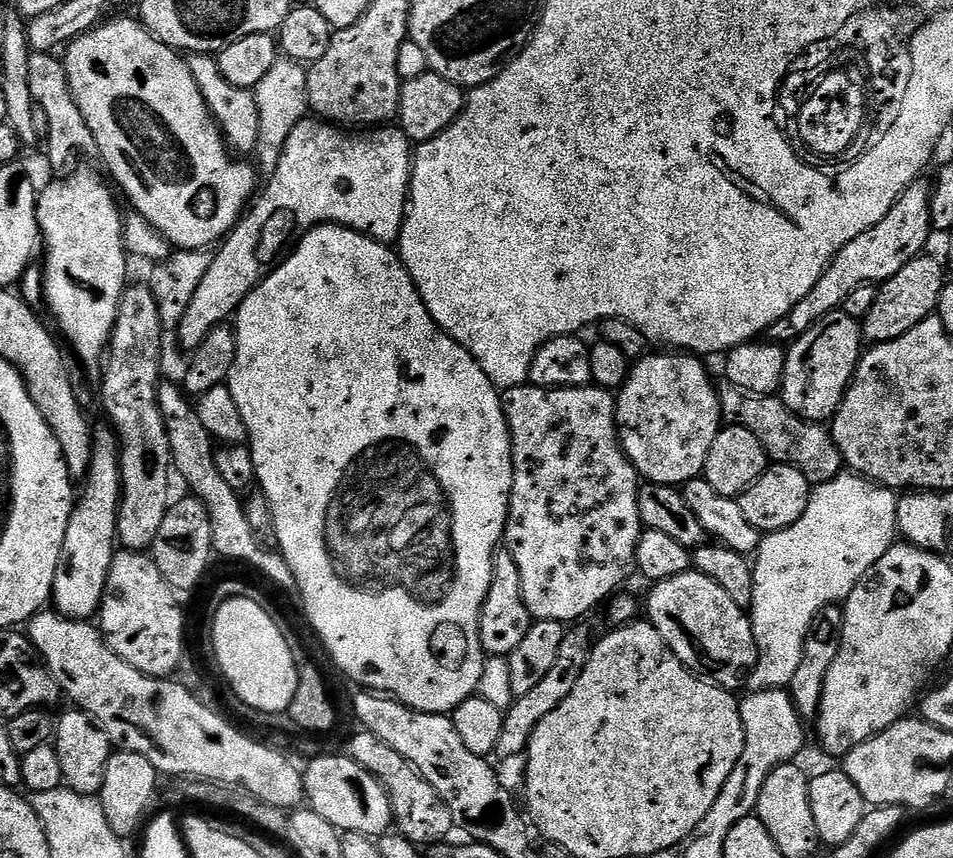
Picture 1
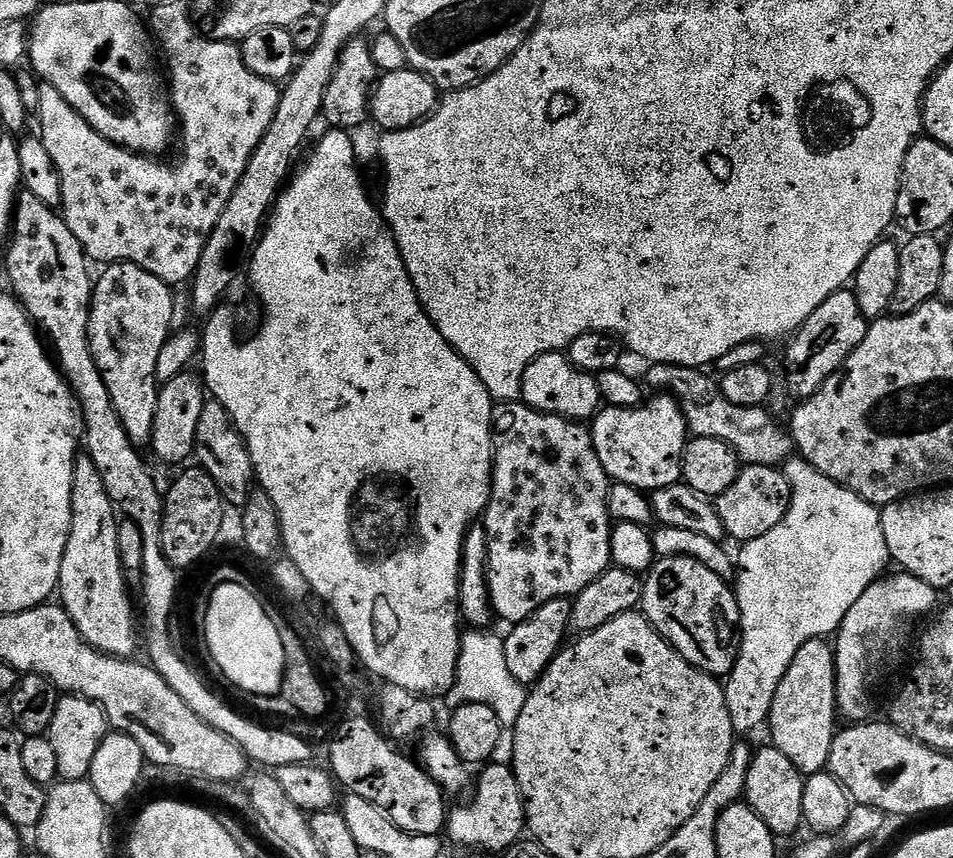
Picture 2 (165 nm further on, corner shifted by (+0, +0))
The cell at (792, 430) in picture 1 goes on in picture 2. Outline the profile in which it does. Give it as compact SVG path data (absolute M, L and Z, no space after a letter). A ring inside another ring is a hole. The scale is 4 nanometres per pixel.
M654 364L647 369L647 387L656 394L675 396L684 409L691 433L702 438L718 438L732 447L740 455L745 465L757 464L771 468L783 465L793 459L794 441L791 431L784 428L768 413L767 407L747 408L734 406L726 394L722 394L719 383L711 380L707 371L699 368L683 368L673 364Z

